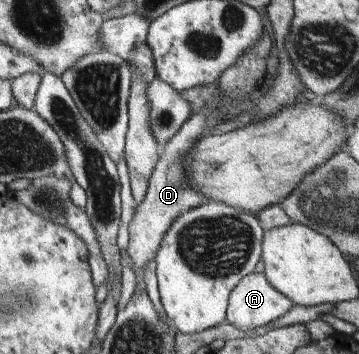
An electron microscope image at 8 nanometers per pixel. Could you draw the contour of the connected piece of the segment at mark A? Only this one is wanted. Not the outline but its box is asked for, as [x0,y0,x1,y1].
[226,273,293,332]

